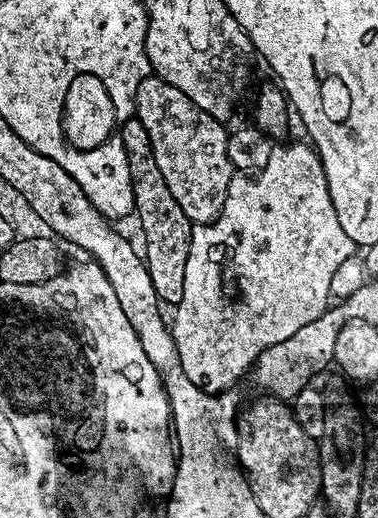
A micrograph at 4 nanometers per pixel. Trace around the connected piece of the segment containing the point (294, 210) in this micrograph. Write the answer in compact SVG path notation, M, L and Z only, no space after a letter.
M304 141L287 143L273 146L266 169L255 172L251 177L244 173L233 174L226 201L222 205L222 213L212 223L197 223L192 229L190 257L186 257L186 281L182 285L182 301L175 304L176 320L171 320L170 330L180 354L180 362L190 367L192 363L191 370L196 372L202 370L204 363L212 359L217 373L220 374L219 386L224 389L231 388L232 382L239 377L240 363L255 364L256 358L266 349L270 349L270 345L278 345L278 341L294 337L298 329L303 329L305 325L310 325L310 321L318 321L318 317L322 317L322 313L330 306L328 294L332 291L332 282L335 281L340 266L358 251L356 244L350 241L350 237L346 237L342 225L338 225L338 213L334 213L334 201L330 201L330 191L326 185L326 173L315 150Z

